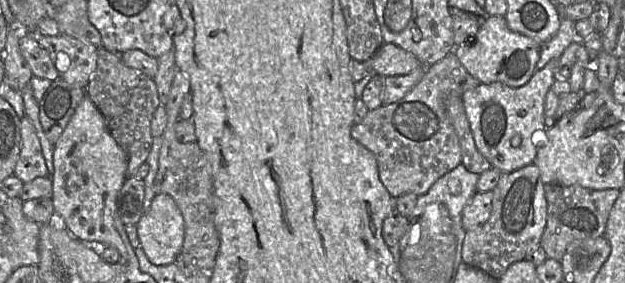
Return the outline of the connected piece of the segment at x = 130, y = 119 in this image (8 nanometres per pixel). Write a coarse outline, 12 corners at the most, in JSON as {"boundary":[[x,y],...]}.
{"boundary":[[100,46],[86,94],[135,176],[153,144],[154,79]]}

